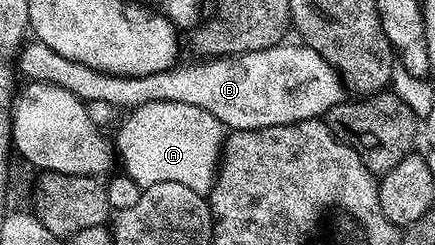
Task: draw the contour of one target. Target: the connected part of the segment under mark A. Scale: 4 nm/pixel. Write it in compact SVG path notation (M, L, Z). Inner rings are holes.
M149 101L126 117L125 137L119 138L117 145L115 141L126 176L141 188L173 182L189 187L196 193L208 194L224 148L225 128L221 121L201 107L178 101Z

